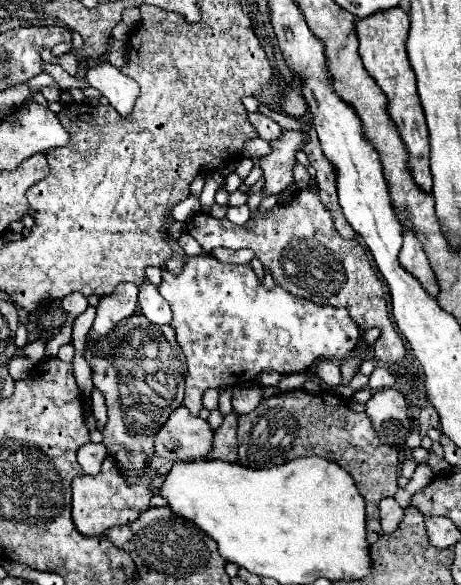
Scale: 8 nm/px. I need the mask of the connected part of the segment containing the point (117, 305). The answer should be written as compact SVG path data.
M119 284L111 294L103 296L97 304L97 316L91 328L91 340L99 342L99 338L111 332L123 318L131 316L137 306L137 286L135 284Z

